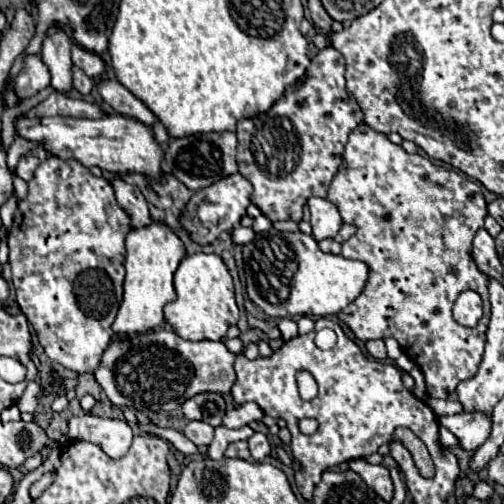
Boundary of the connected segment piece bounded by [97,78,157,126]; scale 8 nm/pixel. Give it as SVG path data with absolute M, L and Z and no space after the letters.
M103 78L103 80L99 80L97 90L99 90L101 98L109 106L113 106L119 114L131 116L131 118L135 118L135 120L139 120L139 122L143 122L147 126L153 124L153 122L157 122L157 118L153 116L153 112L139 98L135 98L125 86L121 86L117 80Z

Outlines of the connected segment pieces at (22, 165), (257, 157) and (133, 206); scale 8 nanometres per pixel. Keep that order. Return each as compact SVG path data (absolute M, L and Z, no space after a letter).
M27 154L27 156L23 156L23 158L19 160L15 174L17 174L17 176L21 176L23 180L31 180L31 178L33 178L33 172L35 172L35 168L39 166L39 162L41 162L39 158L35 158L35 156Z
M323 48L309 64L299 82L291 84L283 98L273 104L265 114L241 120L237 124L237 164L239 172L253 184L251 202L271 220L303 220L303 206L311 196L325 196L327 188L341 166L341 154L347 144L349 132L363 122L363 112L353 94L345 86L345 58L333 48Z
M113 178L111 186L115 190L115 198L117 204L129 214L131 218L131 228L135 230L135 226L147 226L147 222L151 222L149 216L149 208L147 208L147 200L143 198L141 190L135 186L129 186L125 182L121 182L121 178Z

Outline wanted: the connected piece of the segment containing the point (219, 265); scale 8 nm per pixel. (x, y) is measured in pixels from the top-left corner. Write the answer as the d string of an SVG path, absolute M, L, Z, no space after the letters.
M217 254L185 256L175 272L175 292L177 300L165 306L165 320L183 340L223 340L227 328L239 320L231 274Z

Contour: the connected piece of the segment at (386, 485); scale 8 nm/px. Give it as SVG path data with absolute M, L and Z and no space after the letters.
M351 460L349 462L349 468L359 474L365 484L375 490L375 494L379 494L385 502L391 502L393 498L393 482L391 482L391 476L389 476L389 470L385 466L373 466L365 460Z

